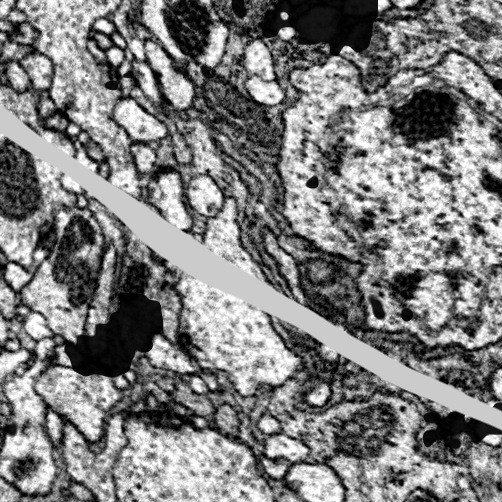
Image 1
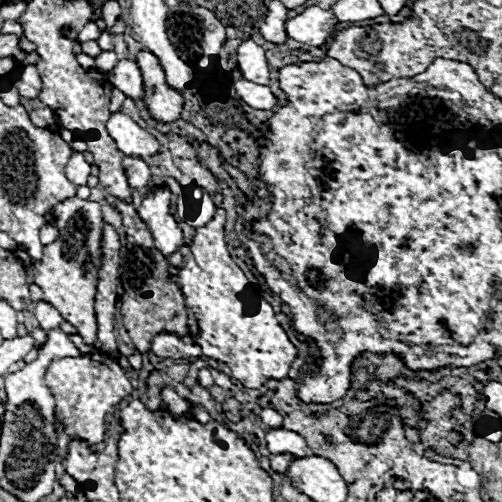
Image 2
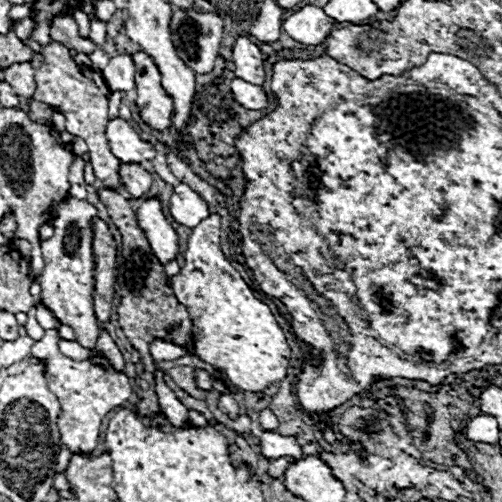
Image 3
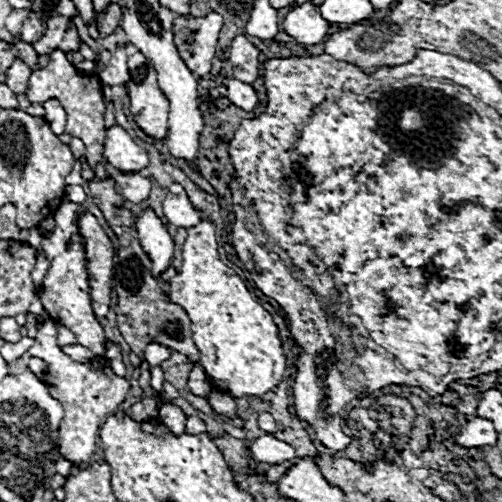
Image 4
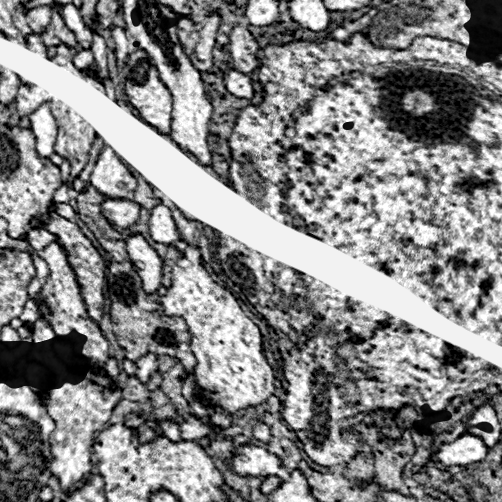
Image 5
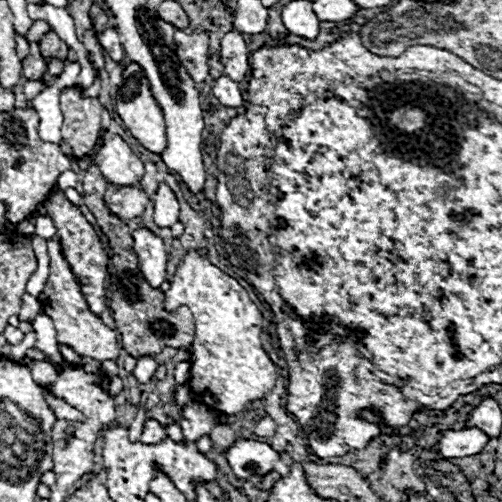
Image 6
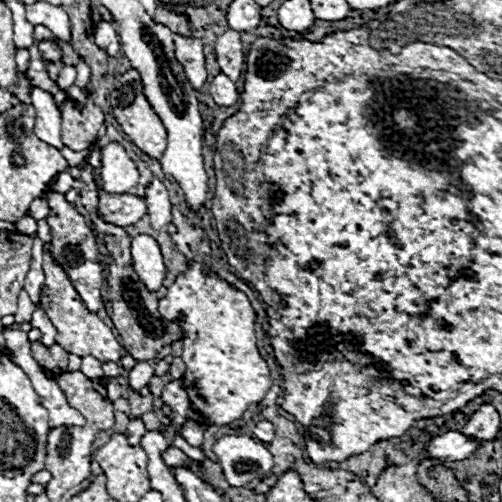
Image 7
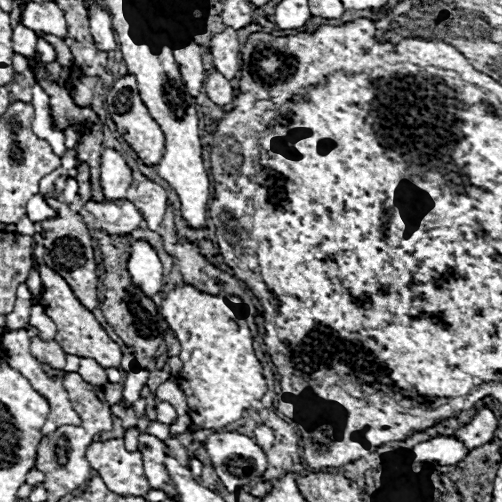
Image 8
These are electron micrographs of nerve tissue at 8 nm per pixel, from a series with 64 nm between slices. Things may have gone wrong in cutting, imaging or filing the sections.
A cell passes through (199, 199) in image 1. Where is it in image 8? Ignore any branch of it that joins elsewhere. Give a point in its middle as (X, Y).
(153, 199)

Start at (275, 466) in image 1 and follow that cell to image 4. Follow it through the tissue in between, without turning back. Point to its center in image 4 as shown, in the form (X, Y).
(274, 474)

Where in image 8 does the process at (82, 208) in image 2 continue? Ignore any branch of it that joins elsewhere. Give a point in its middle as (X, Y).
(79, 334)

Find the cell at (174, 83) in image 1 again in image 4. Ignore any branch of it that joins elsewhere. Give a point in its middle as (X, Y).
(150, 108)

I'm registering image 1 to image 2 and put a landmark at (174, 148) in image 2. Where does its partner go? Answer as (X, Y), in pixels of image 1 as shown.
(179, 140)

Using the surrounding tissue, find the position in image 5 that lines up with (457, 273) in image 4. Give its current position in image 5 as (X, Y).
(466, 255)

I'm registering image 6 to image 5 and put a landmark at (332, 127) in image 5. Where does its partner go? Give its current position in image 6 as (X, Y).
(325, 140)

